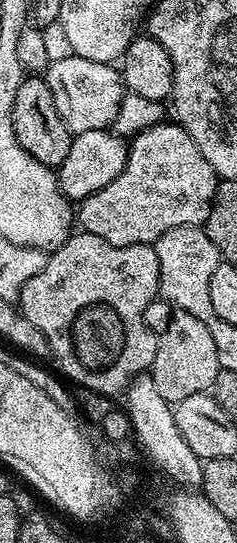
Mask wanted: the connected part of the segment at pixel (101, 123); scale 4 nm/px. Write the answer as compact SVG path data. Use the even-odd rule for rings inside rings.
M67 53L64 59L52 58L47 65L45 78L49 89L53 89L57 113L61 113L61 121L65 121L72 136L105 131L114 124L122 107L125 88L122 74L112 64L89 61L89 57Z

